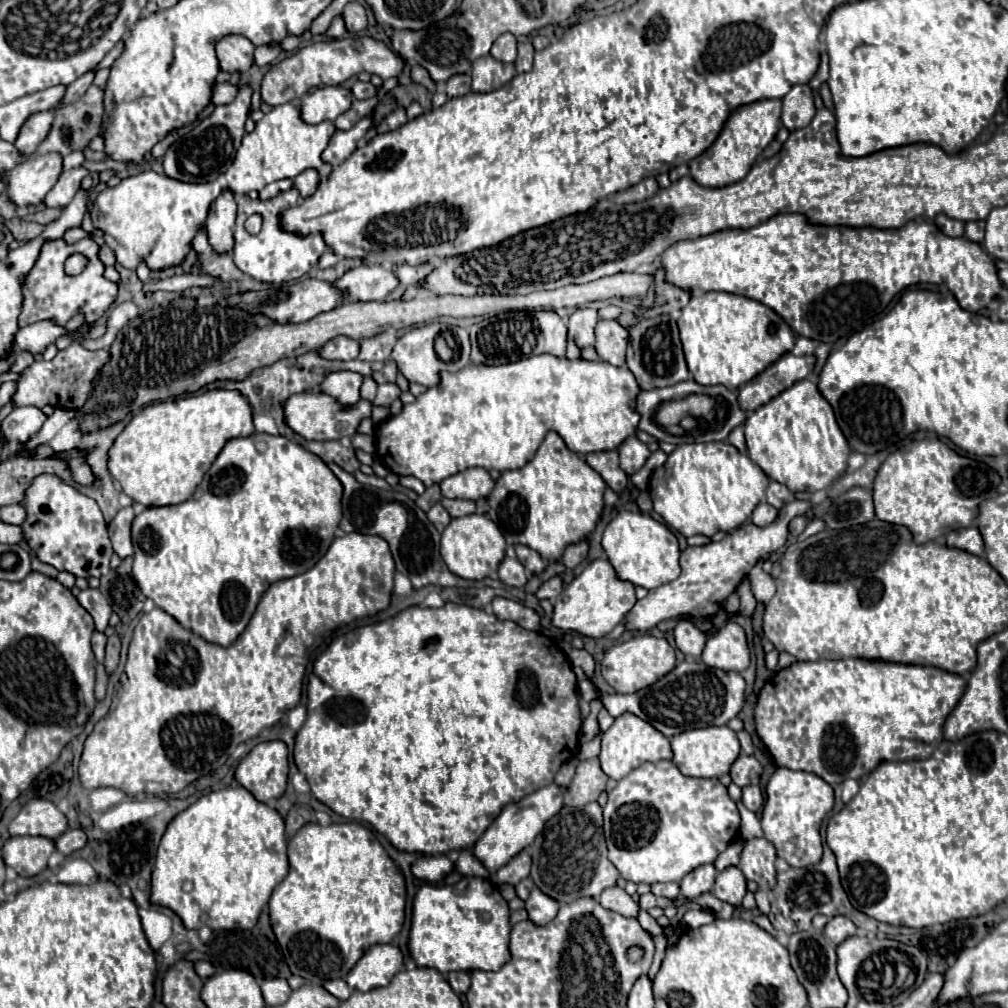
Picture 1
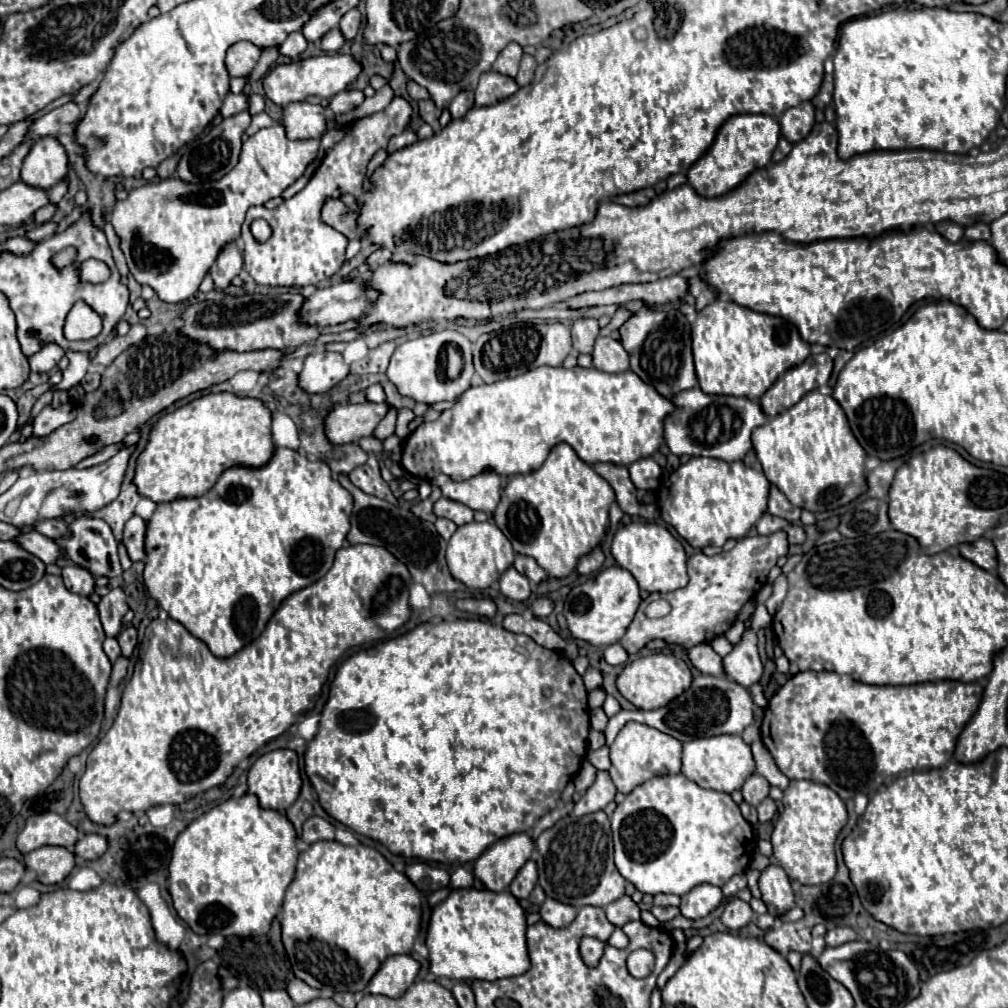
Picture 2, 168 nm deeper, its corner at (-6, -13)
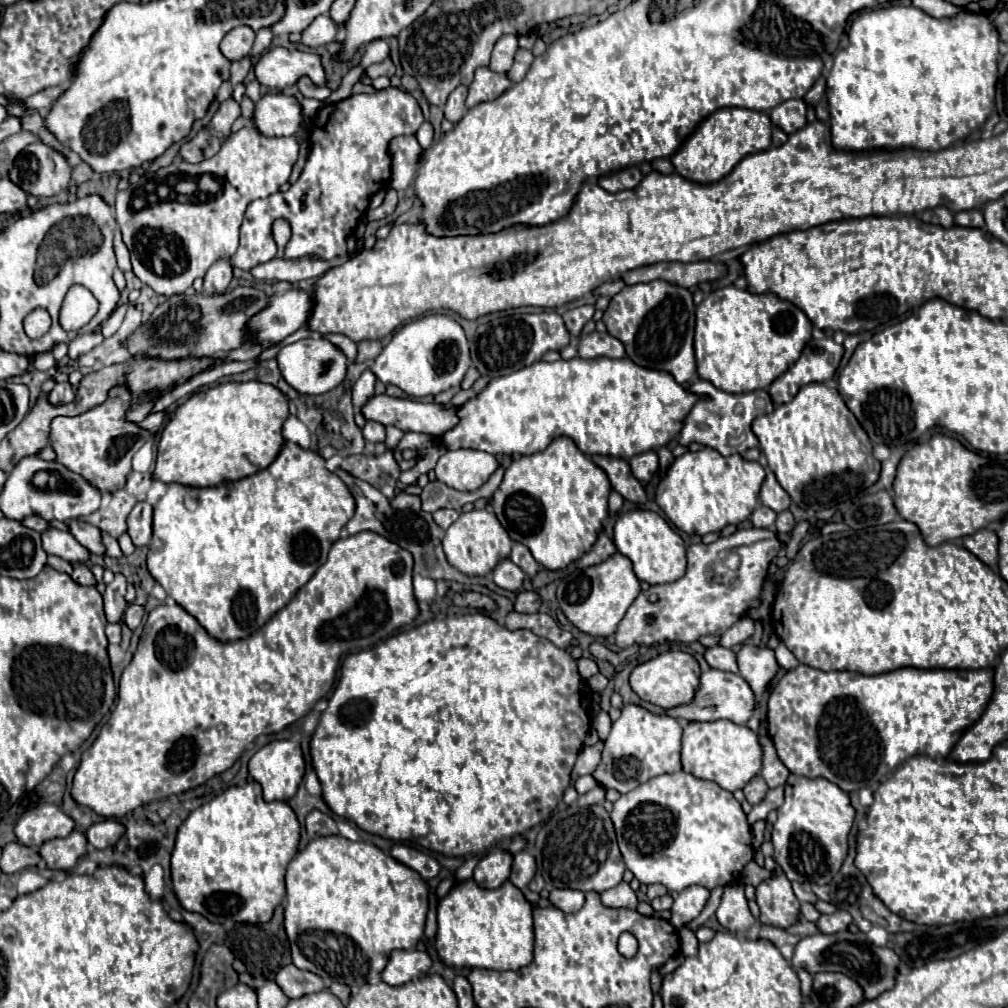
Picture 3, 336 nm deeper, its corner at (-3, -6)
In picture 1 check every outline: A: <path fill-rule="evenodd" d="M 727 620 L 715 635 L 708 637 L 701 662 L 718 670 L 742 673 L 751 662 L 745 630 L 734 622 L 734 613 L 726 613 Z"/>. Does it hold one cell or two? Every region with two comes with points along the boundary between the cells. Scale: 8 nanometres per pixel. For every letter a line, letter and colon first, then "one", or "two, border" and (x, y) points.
A: one

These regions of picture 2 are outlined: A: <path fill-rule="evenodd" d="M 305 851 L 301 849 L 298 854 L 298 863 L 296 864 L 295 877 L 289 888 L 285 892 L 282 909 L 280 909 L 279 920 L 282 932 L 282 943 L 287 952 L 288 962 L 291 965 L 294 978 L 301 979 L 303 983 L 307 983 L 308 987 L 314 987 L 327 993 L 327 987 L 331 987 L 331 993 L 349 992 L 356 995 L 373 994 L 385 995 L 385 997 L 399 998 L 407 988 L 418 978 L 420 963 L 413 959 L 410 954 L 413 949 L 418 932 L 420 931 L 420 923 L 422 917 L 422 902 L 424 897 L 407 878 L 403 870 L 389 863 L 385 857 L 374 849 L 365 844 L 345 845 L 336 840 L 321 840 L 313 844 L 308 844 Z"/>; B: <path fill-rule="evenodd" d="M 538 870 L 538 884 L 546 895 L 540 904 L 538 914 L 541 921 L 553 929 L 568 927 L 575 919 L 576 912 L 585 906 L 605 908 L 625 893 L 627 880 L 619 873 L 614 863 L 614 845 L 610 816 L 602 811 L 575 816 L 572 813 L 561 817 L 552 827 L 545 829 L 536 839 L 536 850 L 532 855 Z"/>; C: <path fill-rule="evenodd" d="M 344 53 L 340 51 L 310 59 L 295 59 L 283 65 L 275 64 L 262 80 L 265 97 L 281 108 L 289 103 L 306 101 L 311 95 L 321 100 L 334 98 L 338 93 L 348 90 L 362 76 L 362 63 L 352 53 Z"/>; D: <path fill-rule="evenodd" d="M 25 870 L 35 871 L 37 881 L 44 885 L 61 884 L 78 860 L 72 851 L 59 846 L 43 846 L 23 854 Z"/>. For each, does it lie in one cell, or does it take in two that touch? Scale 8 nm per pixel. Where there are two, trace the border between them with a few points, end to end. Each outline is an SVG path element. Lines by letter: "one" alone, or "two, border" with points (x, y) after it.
A: two, border (409, 954), (397, 953), (389, 955), (378, 966), (378, 969), (366, 983), (361, 993)
B: two, border (546, 898), (555, 898), (572, 906), (576, 911)
C: one
D: one

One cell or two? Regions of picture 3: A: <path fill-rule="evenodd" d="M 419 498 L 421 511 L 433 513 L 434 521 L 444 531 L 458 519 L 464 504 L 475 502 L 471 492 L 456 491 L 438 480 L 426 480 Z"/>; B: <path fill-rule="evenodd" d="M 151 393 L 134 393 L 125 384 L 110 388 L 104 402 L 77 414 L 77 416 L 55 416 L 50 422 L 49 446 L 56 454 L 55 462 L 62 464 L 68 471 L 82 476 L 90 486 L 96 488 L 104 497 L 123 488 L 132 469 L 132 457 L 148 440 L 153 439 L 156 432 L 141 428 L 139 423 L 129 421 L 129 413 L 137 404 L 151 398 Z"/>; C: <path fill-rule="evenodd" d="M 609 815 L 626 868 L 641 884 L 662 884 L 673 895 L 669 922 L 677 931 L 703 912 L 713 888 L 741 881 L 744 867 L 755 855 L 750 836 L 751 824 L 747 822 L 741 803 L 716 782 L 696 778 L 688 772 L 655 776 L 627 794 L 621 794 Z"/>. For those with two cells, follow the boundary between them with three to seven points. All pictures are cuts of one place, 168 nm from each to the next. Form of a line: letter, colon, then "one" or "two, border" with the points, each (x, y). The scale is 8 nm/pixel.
A: two, border (432, 512), (440, 508), (453, 508), (459, 512)
B: one
C: two, border (709, 891), (702, 885), (694, 884), (685, 887), (673, 895)

